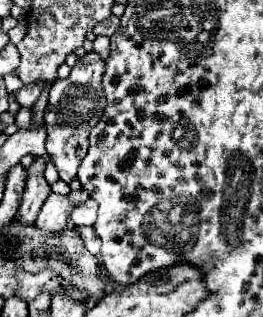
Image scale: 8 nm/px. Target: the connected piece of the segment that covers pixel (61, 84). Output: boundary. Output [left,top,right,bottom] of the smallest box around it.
[44,51,104,181]

